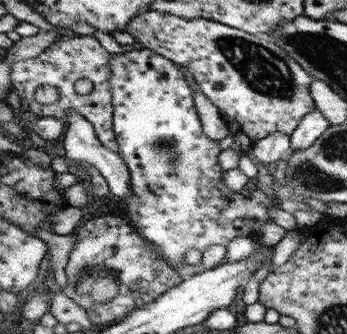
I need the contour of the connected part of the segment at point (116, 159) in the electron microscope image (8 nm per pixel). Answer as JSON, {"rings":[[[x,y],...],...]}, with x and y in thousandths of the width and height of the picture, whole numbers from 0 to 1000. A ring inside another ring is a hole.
{"rings":[[[236,338],[199,341],[182,437],[202,476],[254,485],[288,512],[314,551],[317,581],[354,596],[372,590],[375,518],[363,485],[337,455],[323,455],[288,425],[265,368]]]}

